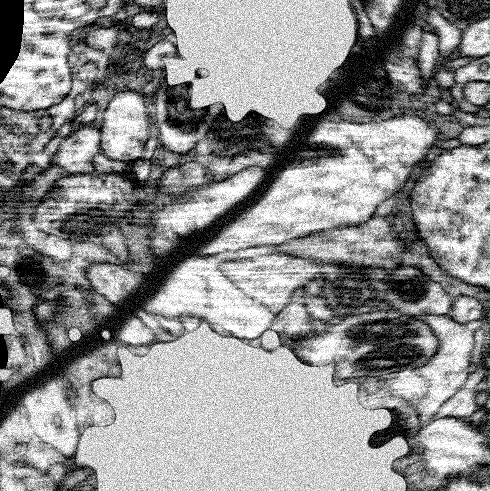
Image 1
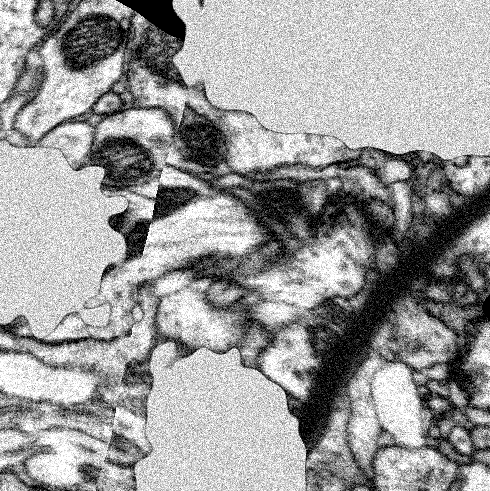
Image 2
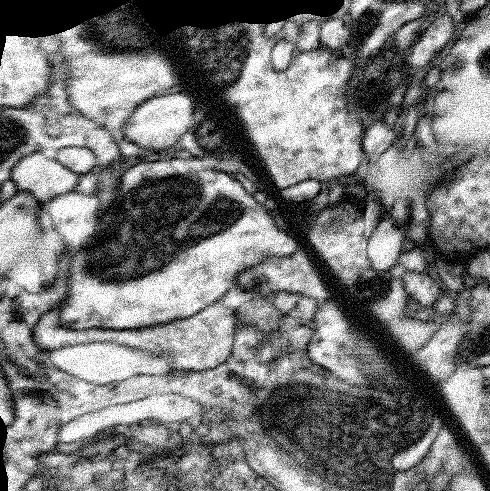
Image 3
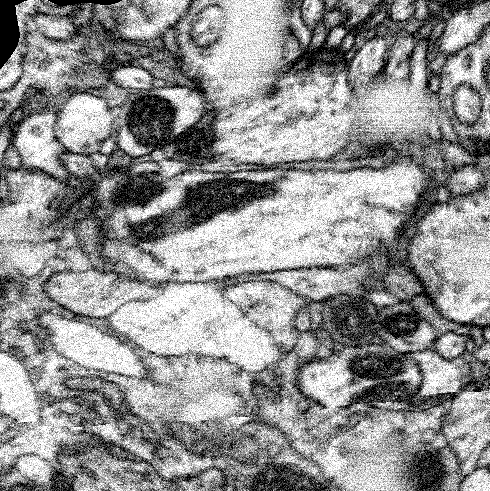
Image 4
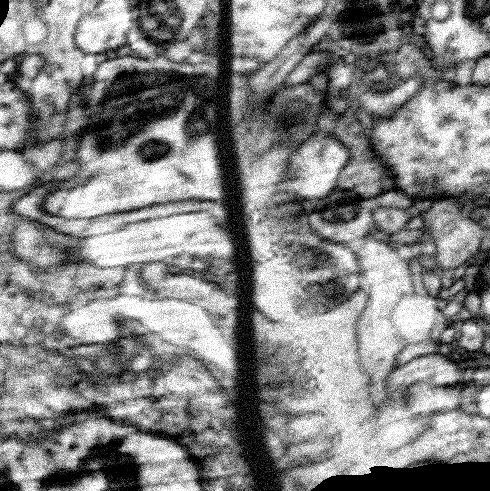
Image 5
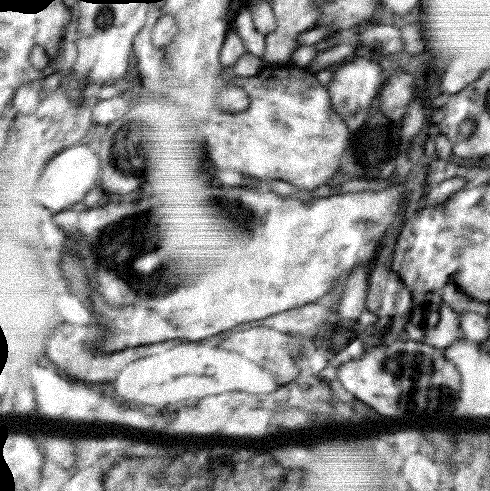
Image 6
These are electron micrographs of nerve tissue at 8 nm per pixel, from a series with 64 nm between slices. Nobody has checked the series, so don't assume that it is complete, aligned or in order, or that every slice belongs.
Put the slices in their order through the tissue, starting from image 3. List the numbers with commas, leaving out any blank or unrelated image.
3, 2, 5, 6, 4, 1

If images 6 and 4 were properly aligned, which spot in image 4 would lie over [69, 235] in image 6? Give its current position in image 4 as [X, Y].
[81, 180]

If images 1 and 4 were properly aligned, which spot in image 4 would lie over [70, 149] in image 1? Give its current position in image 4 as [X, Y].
[21, 138]

